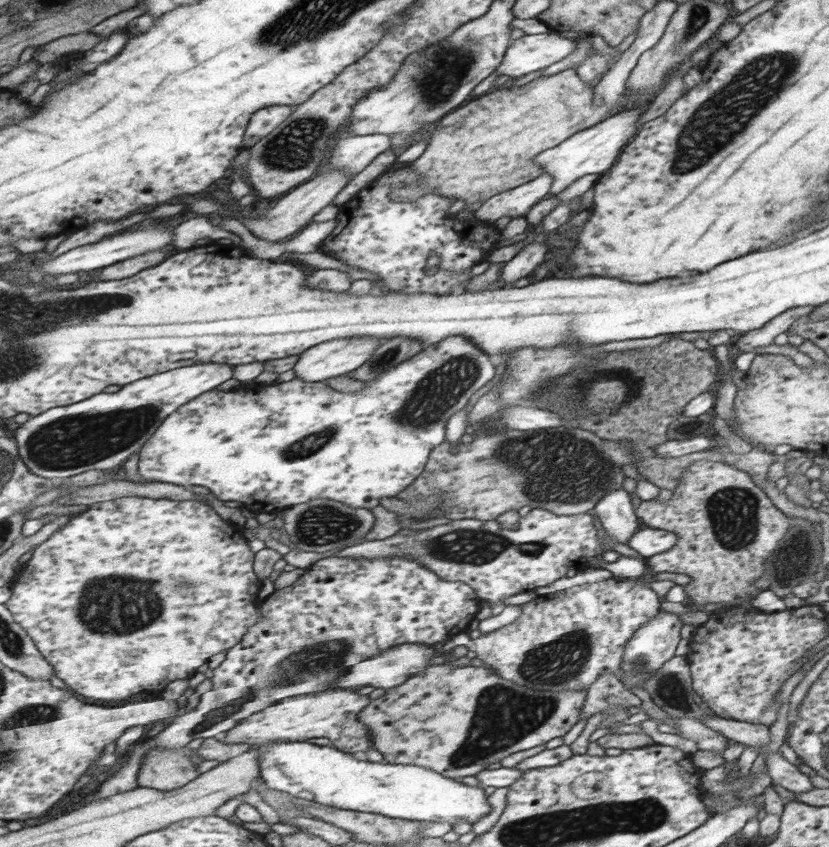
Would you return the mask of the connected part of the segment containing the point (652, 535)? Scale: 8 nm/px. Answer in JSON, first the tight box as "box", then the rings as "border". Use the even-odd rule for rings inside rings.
{"box":[627,528,678,559],"border":[[[644,528],[634,532],[627,545],[636,550],[641,557],[649,559],[654,555],[671,549],[678,542],[678,535],[666,530]]]}

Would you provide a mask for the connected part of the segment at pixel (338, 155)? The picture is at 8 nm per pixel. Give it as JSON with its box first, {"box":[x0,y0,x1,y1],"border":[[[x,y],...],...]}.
{"box":[332,134,391,176],"border":[[[385,134],[352,135],[338,144],[332,156],[332,170],[344,168],[352,176],[362,172],[378,154],[391,148],[391,136]]]}

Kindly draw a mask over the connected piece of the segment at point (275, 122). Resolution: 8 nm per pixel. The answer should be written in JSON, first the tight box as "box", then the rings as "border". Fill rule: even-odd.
{"box":[246,106,294,146],"border":[[[267,106],[264,110],[256,112],[248,134],[246,134],[246,146],[256,146],[265,136],[275,131],[280,124],[286,122],[294,114],[294,106]]]}

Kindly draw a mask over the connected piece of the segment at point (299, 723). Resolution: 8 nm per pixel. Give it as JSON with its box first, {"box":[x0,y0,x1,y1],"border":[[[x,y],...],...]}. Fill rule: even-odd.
{"box":[220,688,370,744],"border":[[[330,688],[328,690],[290,697],[261,710],[242,721],[235,729],[229,730],[220,739],[228,744],[271,744],[271,742],[306,742],[312,738],[362,738],[366,732],[358,720],[358,712],[368,706],[370,698],[358,696],[348,688]]]}

